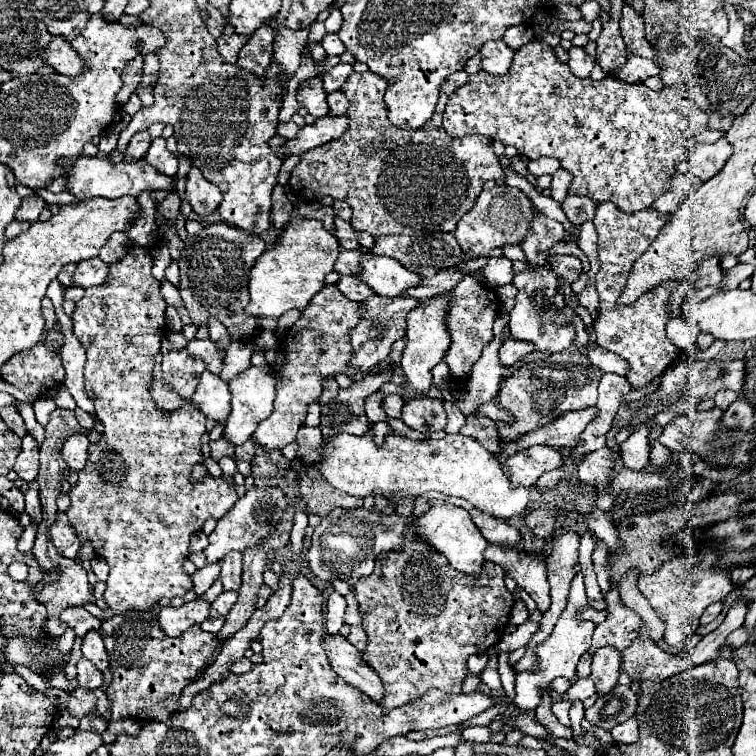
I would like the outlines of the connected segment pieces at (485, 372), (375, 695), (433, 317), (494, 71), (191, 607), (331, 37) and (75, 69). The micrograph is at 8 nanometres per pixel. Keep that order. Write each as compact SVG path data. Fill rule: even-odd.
M495 337L481 353L479 361L473 365L473 373L469 381L463 385L463 393L457 401L459 409L469 415L479 405L495 399L503 375L503 363L499 361L499 347L503 345L503 337Z
M325 635L325 653L331 661L331 667L343 681L369 695L377 703L383 699L383 683L379 675L361 661L361 655L345 637Z
M445 293L441 297L433 297L421 305L417 305L409 315L407 315L407 347L403 351L403 359L401 359L401 367L407 375L407 383L403 385L403 389L407 391L409 397L417 397L421 393L427 393L427 389L431 389L431 369L445 357L447 349L451 347L451 335L447 333L447 309L451 307L451 293Z
M487 41L479 53L483 59L483 71L491 73L493 77L505 75L515 55L515 51L509 49L505 41Z
M195 599L181 607L163 607L159 613L159 629L169 637L179 637L191 625L203 623L209 617L209 603Z
M327 33L323 37L321 45L327 51L327 55L343 55L345 53L345 49L343 49L343 45L341 45L341 41L339 41L339 37L335 33Z
M51 37L47 49L43 51L43 59L45 65L55 69L55 73L67 77L77 77L79 73L83 73L85 67L83 59L73 51L69 41L65 41L63 37Z

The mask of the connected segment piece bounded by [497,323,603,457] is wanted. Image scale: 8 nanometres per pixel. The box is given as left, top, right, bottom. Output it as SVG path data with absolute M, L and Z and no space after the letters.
M583 323L575 325L575 331L577 331L575 345L571 345L567 353L553 353L547 359L525 365L523 369L517 371L517 375L501 383L497 405L515 415L513 425L497 423L499 435L503 439L503 453L507 457L517 453L517 439L523 437L525 433L549 425L553 419L557 419L565 411L587 409L597 403L597 385L599 385L603 371L595 369L591 361L587 361L585 347L589 345L589 337L585 333L585 325Z

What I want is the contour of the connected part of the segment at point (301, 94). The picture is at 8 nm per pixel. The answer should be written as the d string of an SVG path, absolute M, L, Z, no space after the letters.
M313 77L307 83L303 81L303 85L299 85L297 101L303 109L307 109L307 113L311 113L317 119L329 113L327 93L323 91L323 81L319 77Z

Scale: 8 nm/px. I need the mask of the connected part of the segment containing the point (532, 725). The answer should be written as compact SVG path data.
M527 711L521 717L517 717L515 721L511 721L511 727L513 729L521 729L525 735L531 735L531 737L537 737L537 739L543 739L543 741L549 741L547 729L537 723L533 711Z

